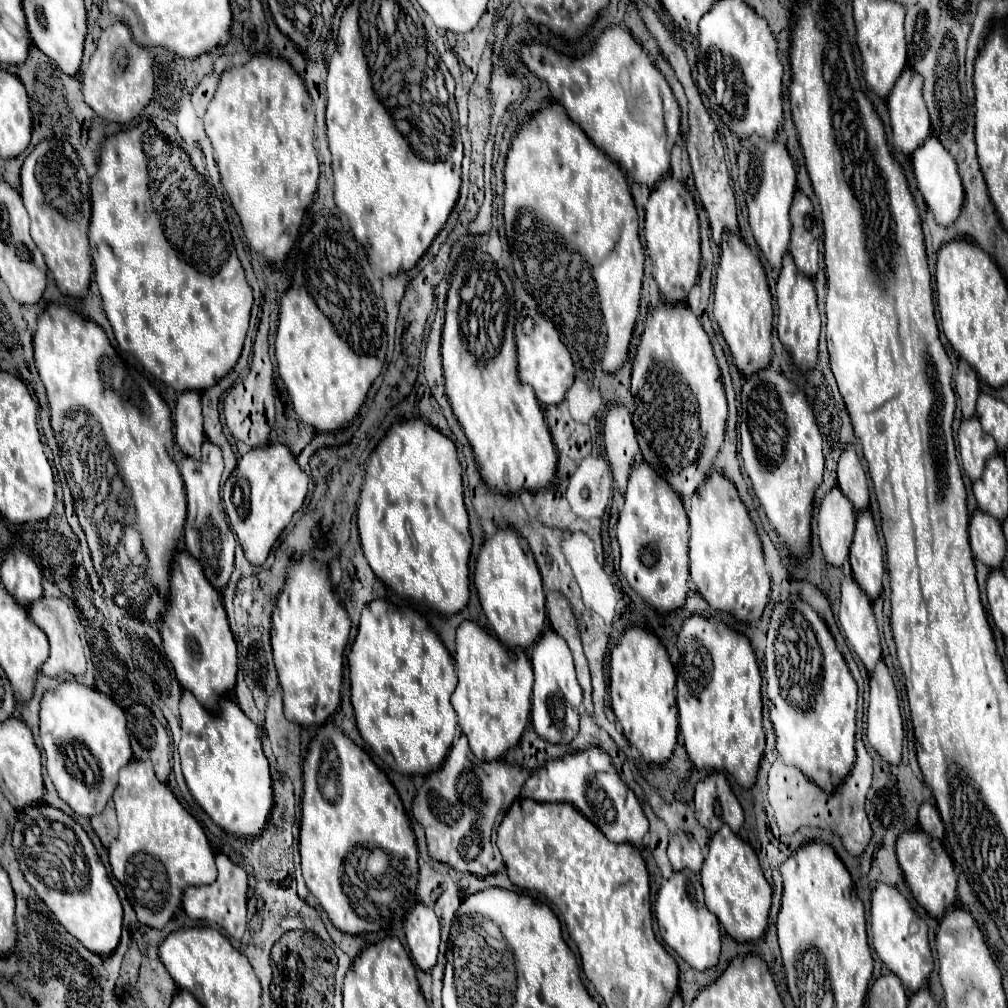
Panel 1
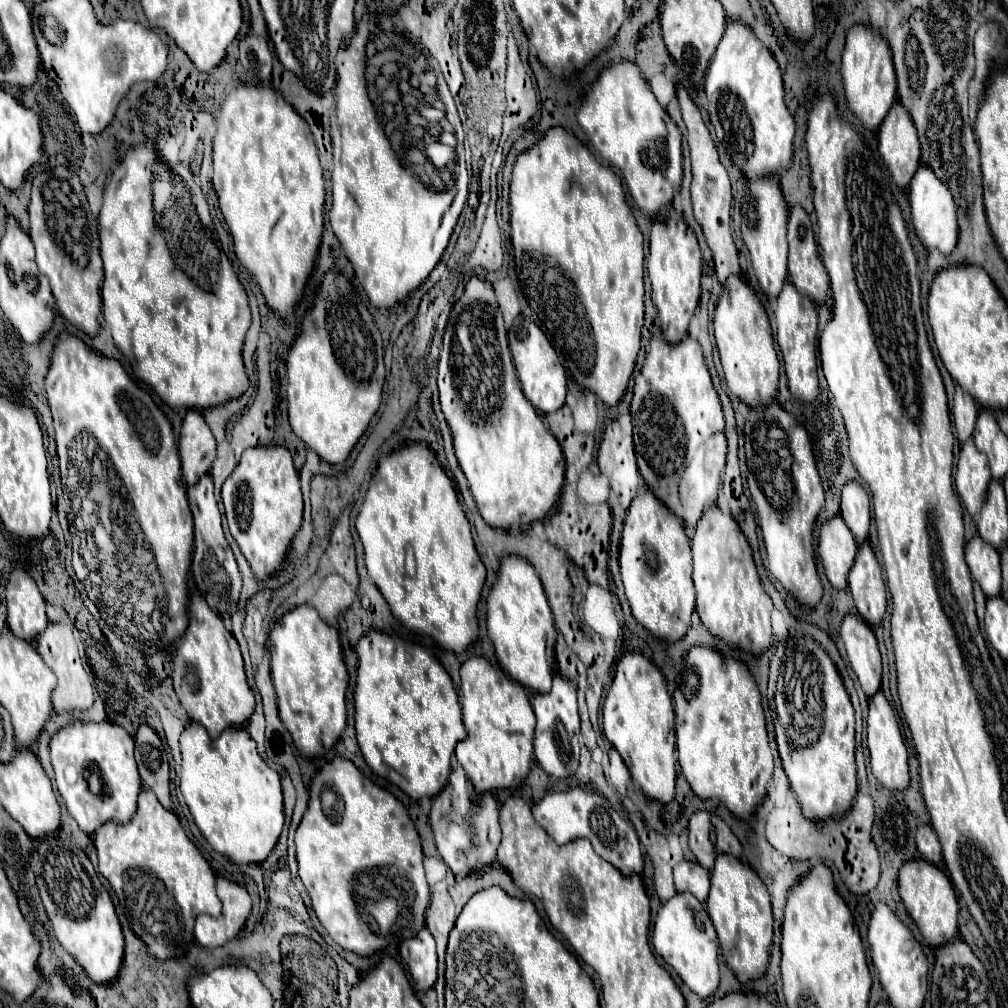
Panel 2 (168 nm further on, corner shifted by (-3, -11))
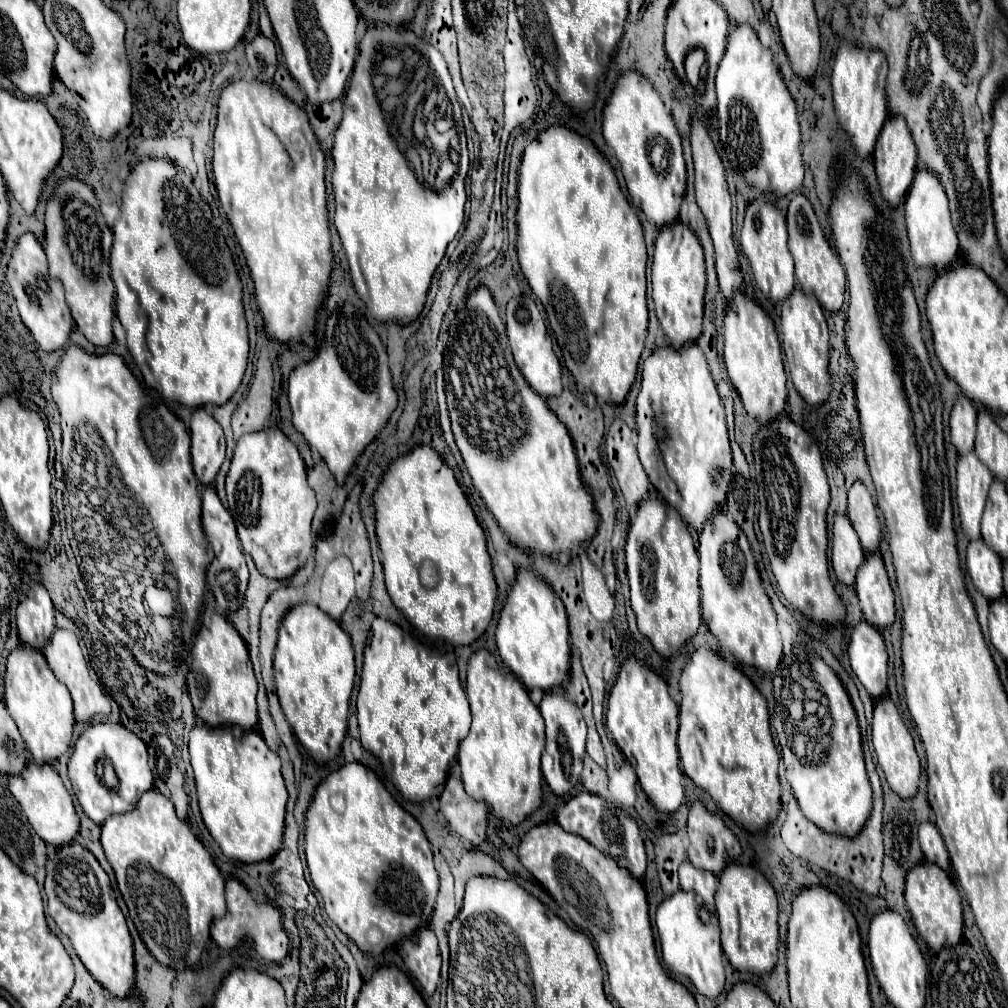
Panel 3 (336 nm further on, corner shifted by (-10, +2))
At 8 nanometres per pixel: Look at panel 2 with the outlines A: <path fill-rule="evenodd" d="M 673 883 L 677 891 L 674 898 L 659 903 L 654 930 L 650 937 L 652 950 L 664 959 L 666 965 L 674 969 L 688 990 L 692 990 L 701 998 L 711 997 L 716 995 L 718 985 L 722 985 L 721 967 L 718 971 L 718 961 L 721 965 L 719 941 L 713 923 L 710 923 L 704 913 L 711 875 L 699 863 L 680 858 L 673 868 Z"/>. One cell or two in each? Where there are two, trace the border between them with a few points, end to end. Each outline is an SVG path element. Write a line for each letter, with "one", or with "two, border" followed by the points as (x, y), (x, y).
A: two, border (677, 893), (682, 891), (690, 892), (703, 904)

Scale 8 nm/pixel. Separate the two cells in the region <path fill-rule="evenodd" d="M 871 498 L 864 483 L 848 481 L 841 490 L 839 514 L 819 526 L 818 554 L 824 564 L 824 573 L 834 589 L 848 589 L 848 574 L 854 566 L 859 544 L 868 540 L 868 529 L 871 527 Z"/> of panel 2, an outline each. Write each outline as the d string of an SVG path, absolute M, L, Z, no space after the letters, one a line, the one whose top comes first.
M856 481L844 483L841 490L839 514L852 532L857 544L868 540L872 508L870 493L864 483Z
M840 514L818 528L818 554L824 573L834 589L847 590L848 574L854 566L859 544Z

